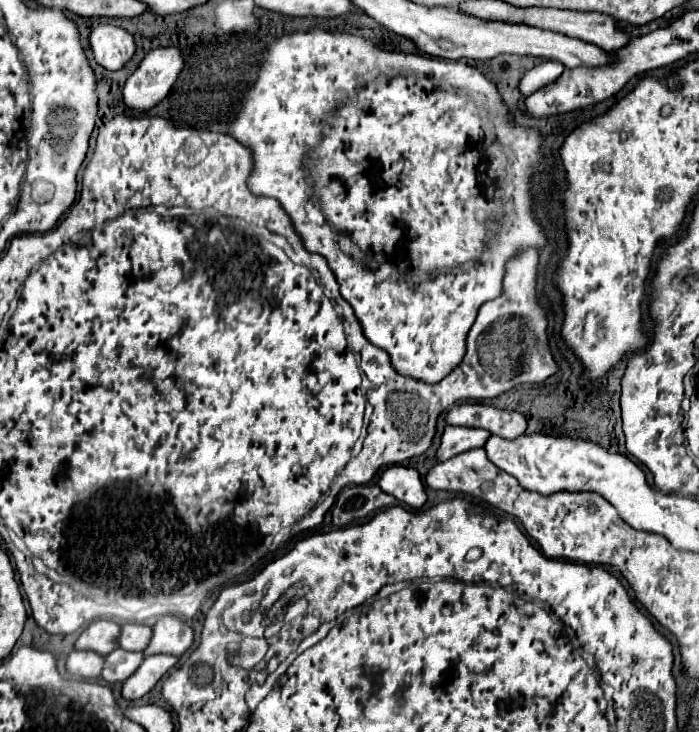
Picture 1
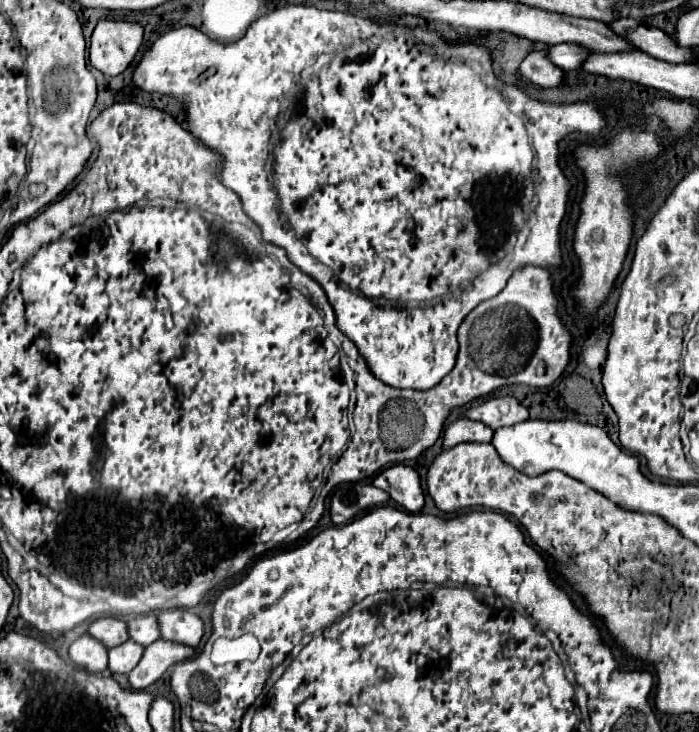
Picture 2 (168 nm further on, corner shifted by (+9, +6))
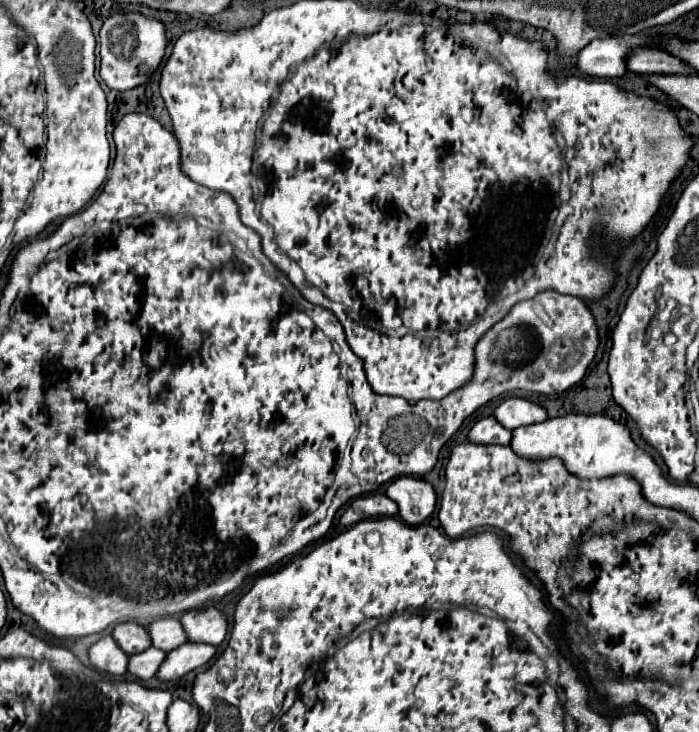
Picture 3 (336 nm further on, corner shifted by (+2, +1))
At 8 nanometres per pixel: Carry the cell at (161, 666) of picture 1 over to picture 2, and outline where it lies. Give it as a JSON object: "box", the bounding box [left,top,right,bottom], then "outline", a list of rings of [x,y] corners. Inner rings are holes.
{"box":[129,640,195,690],"outline":[[[157,640],[145,648],[141,662],[129,672],[129,682],[135,690],[145,690],[153,682],[157,682],[173,664],[183,662],[191,656],[195,656],[195,648],[191,646]]]}

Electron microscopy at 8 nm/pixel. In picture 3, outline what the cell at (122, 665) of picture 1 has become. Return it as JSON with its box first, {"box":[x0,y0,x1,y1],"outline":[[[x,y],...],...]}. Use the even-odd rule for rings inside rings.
{"box":[128,647,166,679],"outline":[[[150,647],[138,655],[132,655],[128,659],[128,673],[138,677],[138,679],[152,679],[158,671],[158,665],[164,661],[166,653],[156,649],[156,647]]]}

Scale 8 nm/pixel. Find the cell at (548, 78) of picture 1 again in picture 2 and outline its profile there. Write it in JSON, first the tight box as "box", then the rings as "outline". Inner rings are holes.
{"box":[549,44,583,70],"outline":[[[555,44],[549,48],[549,58],[561,70],[581,70],[583,66],[583,48],[581,44]]]}

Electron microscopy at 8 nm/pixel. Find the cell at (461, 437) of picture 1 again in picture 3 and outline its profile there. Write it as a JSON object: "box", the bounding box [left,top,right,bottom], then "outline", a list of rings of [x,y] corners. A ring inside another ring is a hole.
{"box":[468,417,512,445],"outline":[[[486,417],[486,419],[480,419],[470,429],[468,441],[478,443],[478,445],[508,445],[510,443],[510,433],[512,431],[498,425],[498,421],[494,421],[492,417]]]}

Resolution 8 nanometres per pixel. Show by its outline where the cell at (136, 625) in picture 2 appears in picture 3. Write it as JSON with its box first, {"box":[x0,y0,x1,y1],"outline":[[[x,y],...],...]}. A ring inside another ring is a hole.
{"box":[146,617,186,651],"outline":[[[174,617],[156,619],[146,629],[152,639],[152,645],[162,651],[170,651],[170,649],[176,649],[178,645],[186,643],[186,635],[182,633],[182,625]]]}

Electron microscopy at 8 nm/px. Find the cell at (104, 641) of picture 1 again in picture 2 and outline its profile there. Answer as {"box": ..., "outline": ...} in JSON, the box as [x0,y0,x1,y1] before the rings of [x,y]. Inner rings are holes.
{"box":[89,618,129,648],"outline":[[[99,618],[89,626],[89,634],[93,638],[97,638],[99,642],[103,642],[107,648],[119,646],[123,642],[129,640],[129,632],[127,632],[127,624],[119,618]]]}

